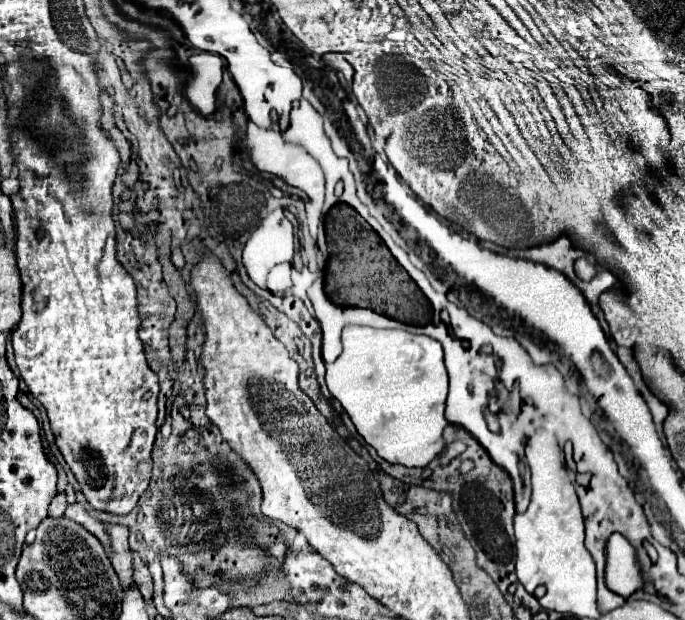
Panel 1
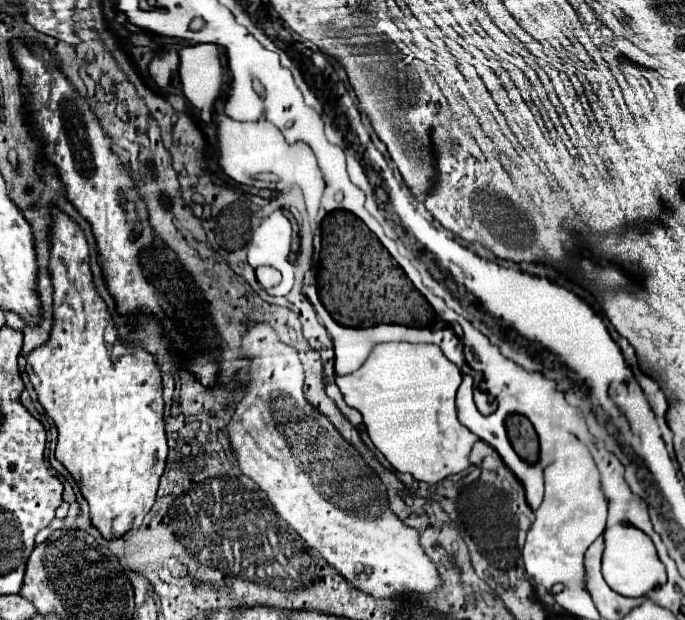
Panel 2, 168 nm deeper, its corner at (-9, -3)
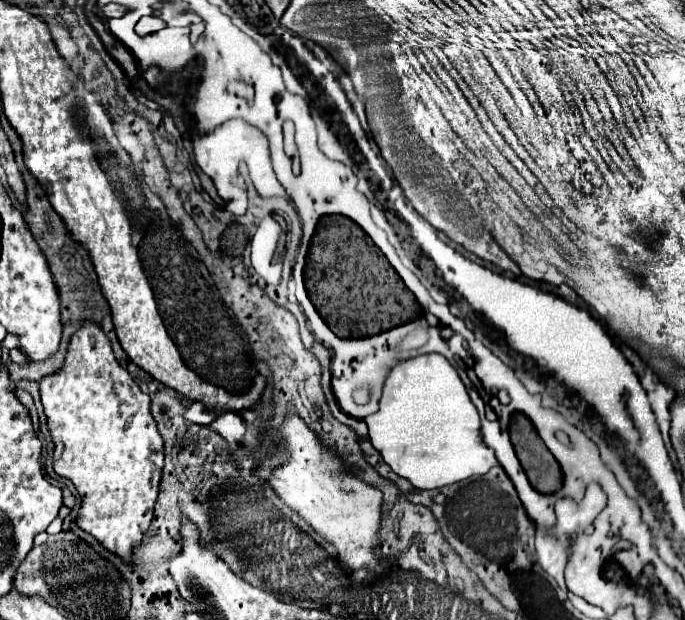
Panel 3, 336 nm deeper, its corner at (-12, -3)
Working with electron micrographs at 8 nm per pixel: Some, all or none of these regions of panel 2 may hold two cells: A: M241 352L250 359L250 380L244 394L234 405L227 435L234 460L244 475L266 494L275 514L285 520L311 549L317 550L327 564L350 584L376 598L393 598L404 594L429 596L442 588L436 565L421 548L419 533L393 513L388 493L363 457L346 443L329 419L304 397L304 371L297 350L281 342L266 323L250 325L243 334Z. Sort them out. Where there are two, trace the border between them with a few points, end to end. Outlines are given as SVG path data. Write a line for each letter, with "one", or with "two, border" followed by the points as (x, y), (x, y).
A: one

